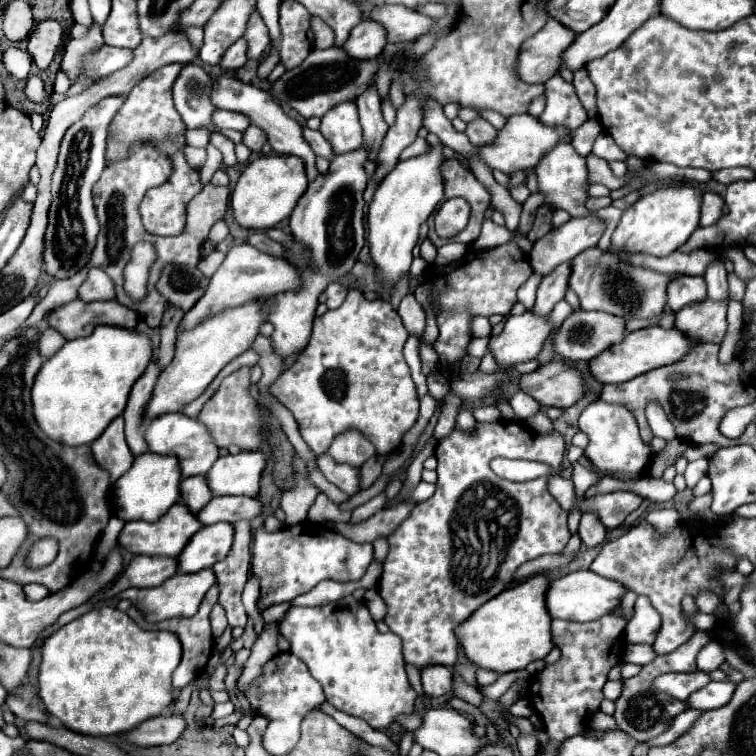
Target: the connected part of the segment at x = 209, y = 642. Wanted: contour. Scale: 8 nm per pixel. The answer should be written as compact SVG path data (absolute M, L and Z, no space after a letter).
M210 587L206 597L202 599L200 611L190 617L190 619L168 619L168 621L160 621L154 629L168 629L174 635L178 635L180 643L182 643L182 661L174 673L174 687L182 689L188 683L192 683L206 667L210 653L212 653L212 645L214 645L214 637L210 631L210 621L208 615L212 611L216 603L216 587Z

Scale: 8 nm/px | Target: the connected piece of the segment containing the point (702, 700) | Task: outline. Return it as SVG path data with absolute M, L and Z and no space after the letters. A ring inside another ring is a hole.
M710 681L706 687L702 687L700 691L690 695L690 699L686 701L688 709L708 711L708 709L724 707L732 699L734 689L736 689L736 685L730 681Z

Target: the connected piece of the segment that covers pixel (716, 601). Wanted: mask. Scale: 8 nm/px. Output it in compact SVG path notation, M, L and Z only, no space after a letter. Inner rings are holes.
M702 591L700 595L696 595L696 607L702 611L702 613L714 613L720 605L720 597L712 591Z

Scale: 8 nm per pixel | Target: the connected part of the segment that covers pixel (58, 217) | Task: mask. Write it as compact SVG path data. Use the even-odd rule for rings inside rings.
M124 97L102 99L100 103L90 107L84 117L76 121L62 137L58 165L52 175L52 205L48 211L48 227L44 233L44 267L46 273L54 279L68 279L82 267L86 267L96 247L100 225L96 219L92 187L104 171L108 125L122 103Z

